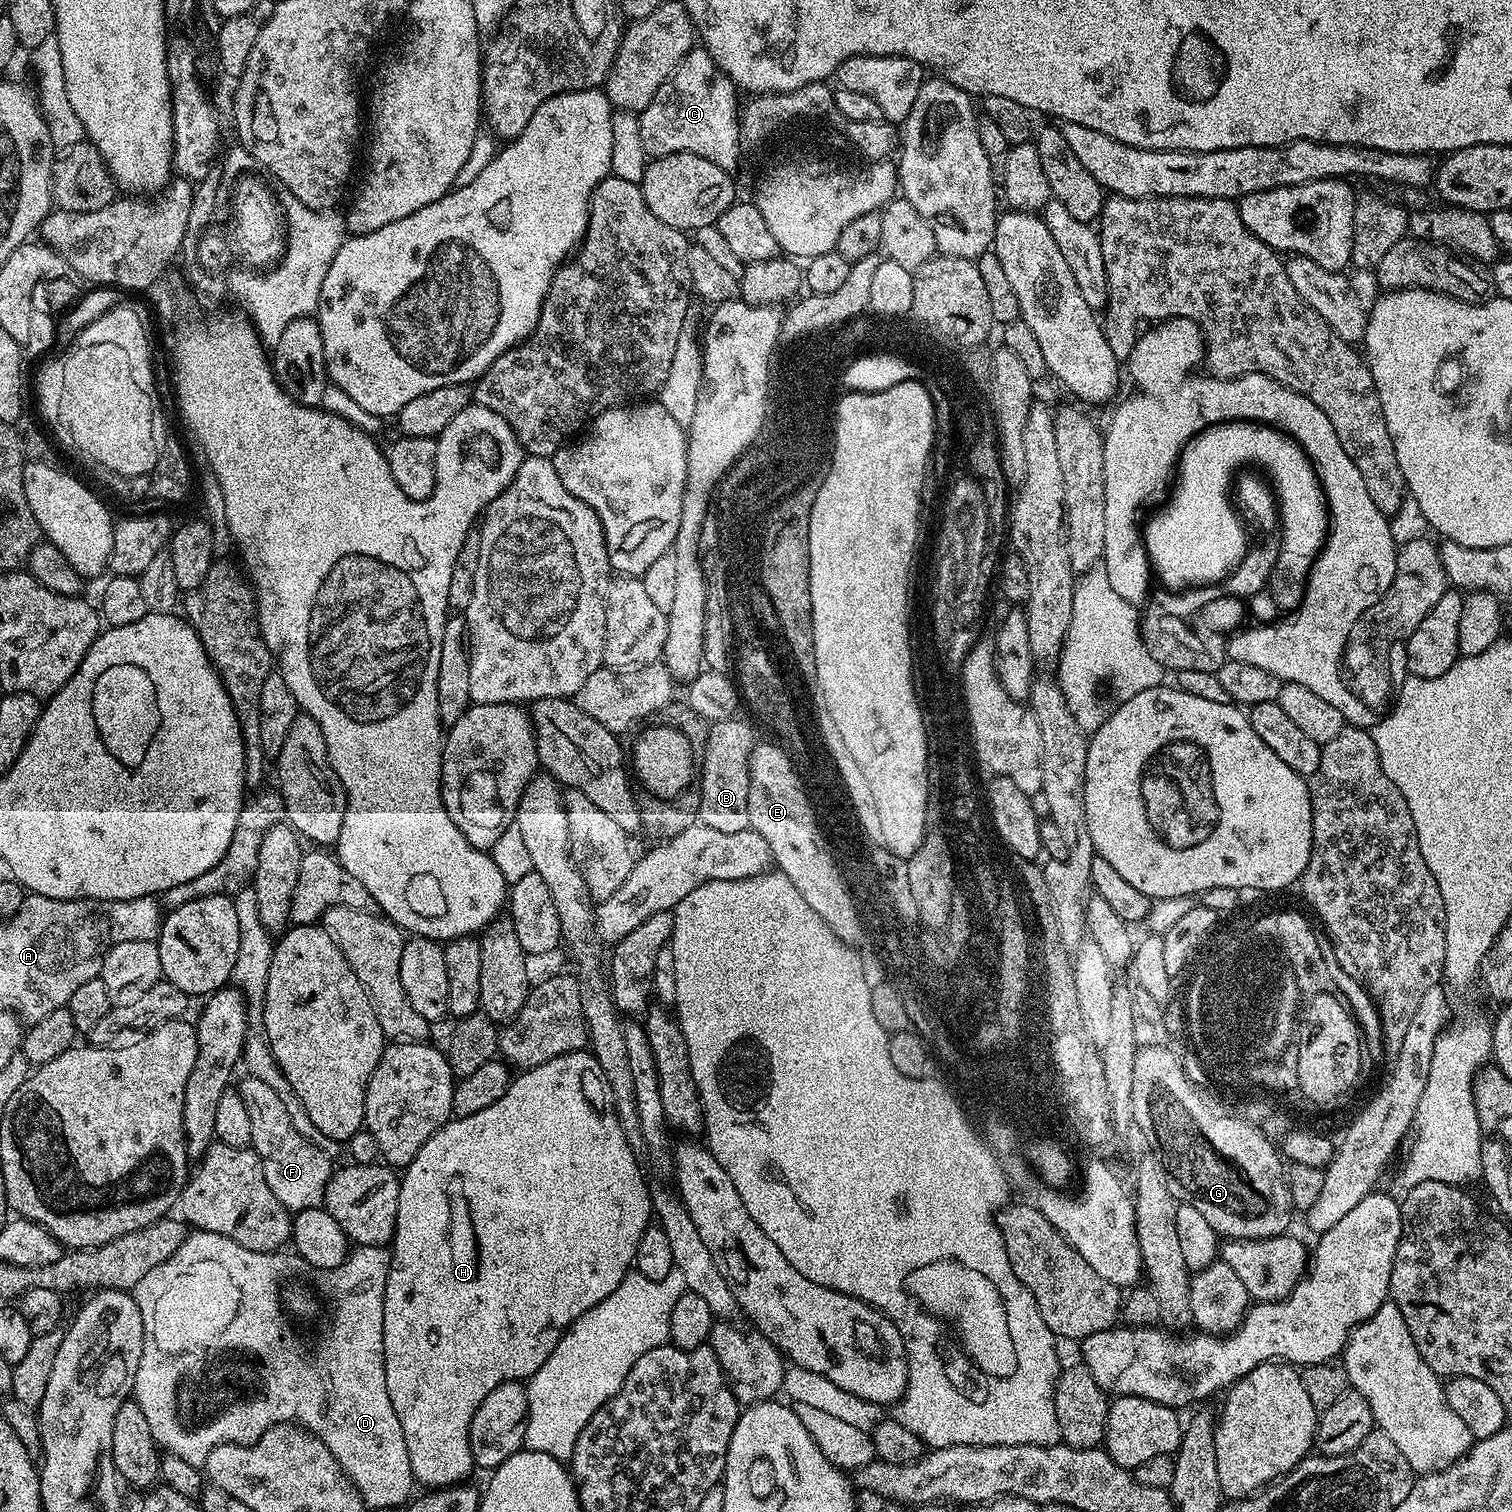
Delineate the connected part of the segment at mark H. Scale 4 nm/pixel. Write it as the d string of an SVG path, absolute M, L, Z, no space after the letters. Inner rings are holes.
M581 1050L567 1052L558 1058L550 1058L550 1062L544 1062L542 1066L534 1066L521 1071L508 1085L506 1094L502 1094L502 1098L498 1098L498 1102L494 1102L494 1106L486 1106L486 1110L478 1110L478 1114L458 1116L449 1120L447 1124L443 1124L428 1139L426 1146L422 1146L422 1150L418 1150L418 1154L414 1154L414 1162L410 1162L407 1168L403 1169L400 1176L400 1193L398 1194L396 1233L392 1236L390 1245L392 1265L388 1271L386 1290L384 1291L384 1369L386 1370L386 1394L390 1394L390 1406L394 1406L394 1414L398 1414L398 1422L402 1422L402 1430L406 1438L406 1454L410 1454L410 1470L413 1481L417 1485L425 1484L423 1486L425 1489L435 1490L450 1488L467 1481L468 1475L474 1472L468 1431L470 1422L474 1418L474 1410L478 1410L478 1406L482 1406L482 1398L486 1398L486 1394L490 1394L490 1390L494 1390L494 1386L502 1386L511 1380L524 1382L531 1378L540 1369L542 1362L546 1362L546 1358L550 1358L554 1346L558 1346L558 1342L564 1336L564 1331L578 1318L582 1318L582 1314L586 1314L586 1310L598 1306L598 1302L602 1302L602 1298L610 1298L610 1294L614 1294L614 1290L618 1290L618 1282L622 1282L622 1278L628 1275L636 1258L638 1242L646 1227L644 1216L651 1217L653 1215L650 1184L649 1181L643 1180L644 1172L640 1169L636 1156L637 1153L628 1144L626 1134L620 1125L620 1119L616 1113L616 1103L612 1100L610 1082L606 1082L606 1074L602 1074L602 1066L598 1066L596 1057L592 1055L591 1051Z

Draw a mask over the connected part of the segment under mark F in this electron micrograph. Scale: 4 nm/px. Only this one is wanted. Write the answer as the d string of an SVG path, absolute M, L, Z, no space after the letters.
M245 1075L238 1085L242 1102L246 1102L246 1111L250 1114L250 1147L258 1154L262 1170L266 1174L266 1186L274 1190L274 1198L282 1202L289 1213L319 1208L324 1203L326 1186L334 1171L333 1157L327 1156L318 1146L314 1146L305 1136L294 1130L290 1114L278 1094L266 1086L261 1079Z

